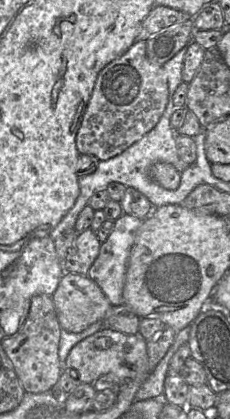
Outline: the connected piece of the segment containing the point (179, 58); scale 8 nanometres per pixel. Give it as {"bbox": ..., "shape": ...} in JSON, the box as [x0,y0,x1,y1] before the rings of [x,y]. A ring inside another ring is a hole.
{"bbox":[49,45,203,240],"shape":[[[188,45],[183,47],[173,58],[161,66],[165,72],[168,82],[168,102],[165,111],[156,126],[121,154],[105,161],[99,161],[99,164],[94,172],[78,178],[80,189],[79,195],[74,205],[64,215],[58,225],[49,232],[49,236],[53,240],[65,230],[73,229],[79,213],[86,205],[88,205],[88,201],[91,196],[99,190],[107,189],[108,184],[112,182],[119,182],[126,187],[136,189],[149,200],[154,208],[181,203],[198,185],[203,183],[200,169],[195,164],[187,165],[179,158],[175,143],[175,130],[173,130],[170,125],[171,116],[176,109],[173,104],[173,96],[177,87],[183,82],[182,70],[187,48]],[[158,162],[171,164],[179,172],[181,172],[180,185],[176,190],[167,190],[151,179],[150,168]]]}

